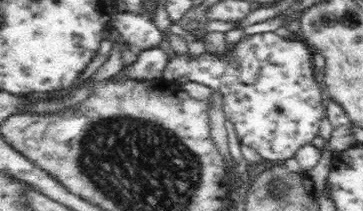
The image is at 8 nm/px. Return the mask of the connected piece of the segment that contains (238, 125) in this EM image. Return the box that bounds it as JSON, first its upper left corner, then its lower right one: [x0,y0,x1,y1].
[161,32,326,161]

